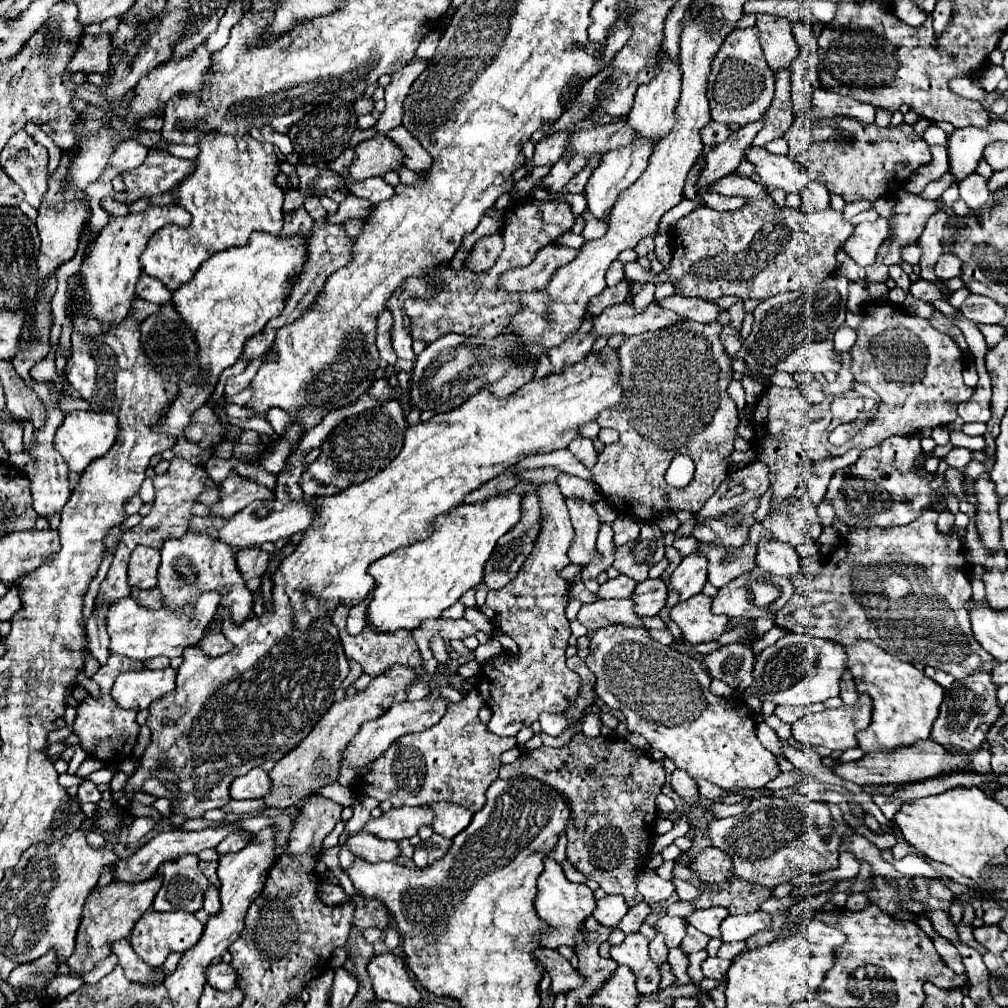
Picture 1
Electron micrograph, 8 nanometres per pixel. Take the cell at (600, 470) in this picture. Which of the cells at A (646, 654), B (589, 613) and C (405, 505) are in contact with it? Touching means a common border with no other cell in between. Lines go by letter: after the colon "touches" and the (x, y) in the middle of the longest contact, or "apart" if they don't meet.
A: apart
B: apart
C: touches (621, 387)

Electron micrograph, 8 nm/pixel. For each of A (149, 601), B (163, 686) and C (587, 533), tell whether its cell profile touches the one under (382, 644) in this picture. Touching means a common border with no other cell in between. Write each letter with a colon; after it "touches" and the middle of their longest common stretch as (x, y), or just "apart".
A: apart
B: apart
C: apart

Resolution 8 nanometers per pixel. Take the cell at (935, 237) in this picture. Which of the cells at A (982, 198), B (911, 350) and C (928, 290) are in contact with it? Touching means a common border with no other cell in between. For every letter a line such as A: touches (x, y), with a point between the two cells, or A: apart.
A: apart
B: apart
C: touches (934, 284)

